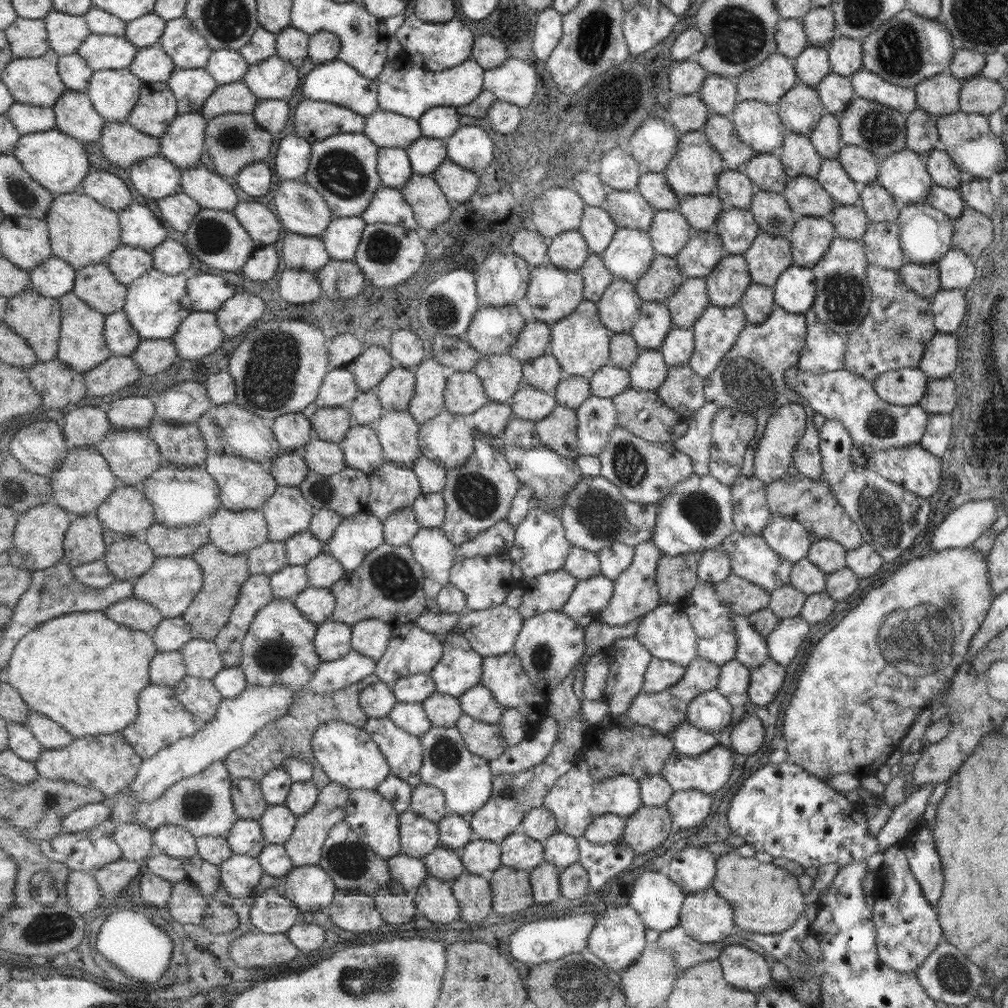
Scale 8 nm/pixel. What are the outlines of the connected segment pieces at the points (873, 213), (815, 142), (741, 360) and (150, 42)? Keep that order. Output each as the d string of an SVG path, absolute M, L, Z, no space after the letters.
M877 182L860 185L858 195L858 205L869 221L891 222L898 217L899 204Z
M824 114L808 136L815 152L823 159L836 159L841 147L838 122L834 115Z
M773 304L769 316L761 324L749 324L738 334L733 348L719 362L718 368L705 379L705 400L698 412L689 418L689 430L684 437L678 438L674 444L679 450L690 455L694 462L695 473L699 476L707 474L707 460L709 460L709 426L715 411L720 408L737 408L755 418L757 423L755 433L746 445L740 475L751 477L754 474L754 452L762 438L765 424L781 405L800 404L804 410L805 427L802 437L792 452L792 464L799 474L811 480L820 479L821 459L819 456L818 430L812 419L814 410L804 398L799 397L783 383L783 374L787 368L796 366L799 353L805 340L805 323L803 314L788 313L781 307Z
M151 13L129 23L125 37L140 49L158 44L162 40L165 29L165 19L156 13Z

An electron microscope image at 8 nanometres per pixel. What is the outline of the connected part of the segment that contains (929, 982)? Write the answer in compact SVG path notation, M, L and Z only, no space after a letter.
M939 942L937 946L923 959L923 962L914 972L917 983L923 988L925 994L933 1000L941 1000L945 1004L963 1006L973 997L977 996L977 989L983 986L983 974L974 963L962 952L959 952L951 943Z

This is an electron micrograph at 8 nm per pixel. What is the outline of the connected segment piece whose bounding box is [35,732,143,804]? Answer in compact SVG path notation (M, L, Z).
M117 732L83 738L74 737L74 741L65 748L44 749L35 766L38 767L38 774L45 778L70 780L81 786L98 788L106 794L107 804L114 804L113 798L135 780L142 762L143 759L135 752L134 746L127 742L122 732Z

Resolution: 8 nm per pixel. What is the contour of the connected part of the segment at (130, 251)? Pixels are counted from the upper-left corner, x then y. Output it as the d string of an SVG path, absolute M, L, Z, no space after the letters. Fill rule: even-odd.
M122 244L111 254L107 265L114 271L119 282L130 285L154 268L154 255L138 246Z

